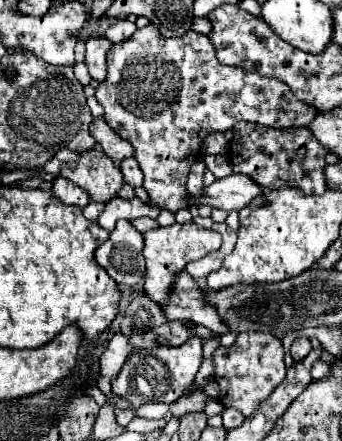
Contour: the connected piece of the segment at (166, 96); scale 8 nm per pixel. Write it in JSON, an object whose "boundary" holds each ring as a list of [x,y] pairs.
{"boundary":[[[148,23],[142,29],[136,29],[134,37],[116,43],[108,51],[108,75],[96,89],[96,99],[104,107],[106,123],[134,147],[134,157],[144,173],[144,189],[150,195],[150,201],[162,209],[176,213],[182,207],[188,207],[186,197],[186,177],[192,163],[200,155],[202,141],[210,133],[228,131],[238,121],[254,121],[268,127],[308,127],[316,117],[316,109],[298,101],[286,85],[280,81],[260,77],[246,69],[234,69],[222,65],[214,57],[214,47],[206,35],[188,31],[182,37],[164,37],[158,33],[158,27]]]}

